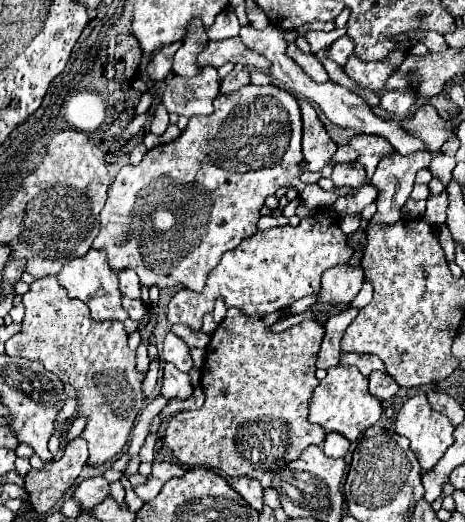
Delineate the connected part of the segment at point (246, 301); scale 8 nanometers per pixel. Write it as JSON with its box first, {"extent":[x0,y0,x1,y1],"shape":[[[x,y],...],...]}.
{"extent":[167,210,351,332],"shape":[[[315,210],[313,216],[305,216],[297,228],[269,228],[245,238],[237,248],[223,254],[219,266],[209,274],[205,290],[193,292],[189,288],[179,290],[167,306],[167,318],[171,324],[185,324],[193,332],[201,330],[205,314],[213,312],[215,300],[225,300],[227,308],[239,308],[247,316],[263,318],[273,314],[295,300],[313,296],[321,288],[321,274],[327,268],[345,264],[351,258],[349,236],[343,234],[337,218],[329,210]]]}

